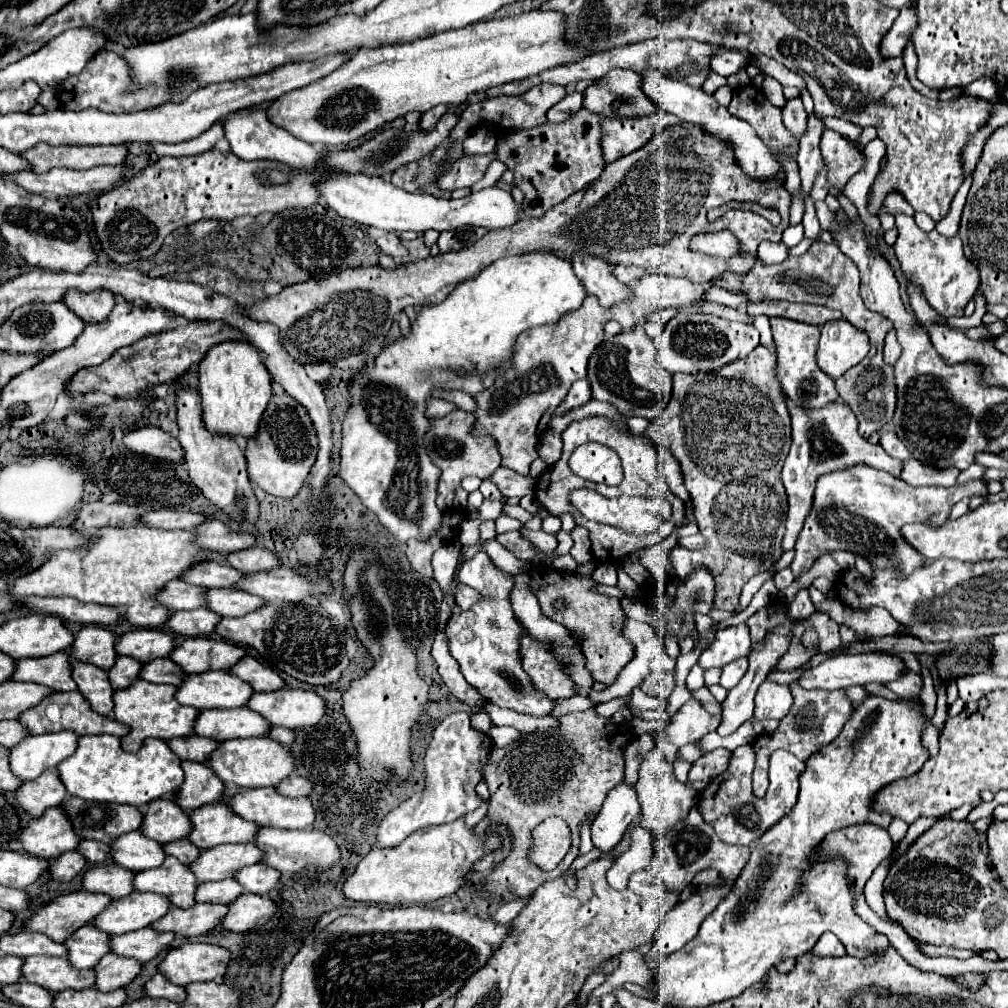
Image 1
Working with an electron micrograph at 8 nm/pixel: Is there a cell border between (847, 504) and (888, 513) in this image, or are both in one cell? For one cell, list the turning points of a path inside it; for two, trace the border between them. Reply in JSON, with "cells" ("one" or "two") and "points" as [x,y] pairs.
{"cells":"one","points":[[867,512]]}

